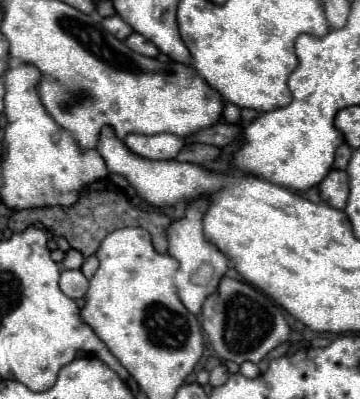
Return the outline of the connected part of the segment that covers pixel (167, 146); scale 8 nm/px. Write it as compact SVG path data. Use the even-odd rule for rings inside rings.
M159 133L159 135L127 135L123 139L127 149L143 159L163 161L175 159L179 149L183 147L183 139L173 133Z

